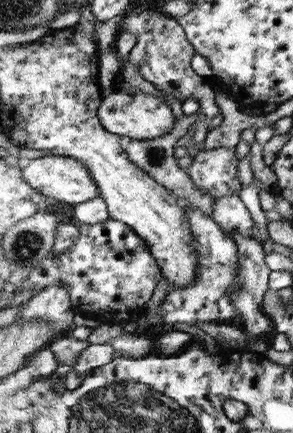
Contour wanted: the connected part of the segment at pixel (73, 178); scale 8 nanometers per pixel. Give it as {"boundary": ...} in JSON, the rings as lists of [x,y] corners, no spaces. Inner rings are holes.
{"boundary":[[[47,155],[30,160],[23,167],[23,171],[29,184],[35,186],[46,197],[52,198],[54,201],[78,206],[101,196],[102,190],[93,177],[92,171],[87,167],[85,162],[77,158]]]}

